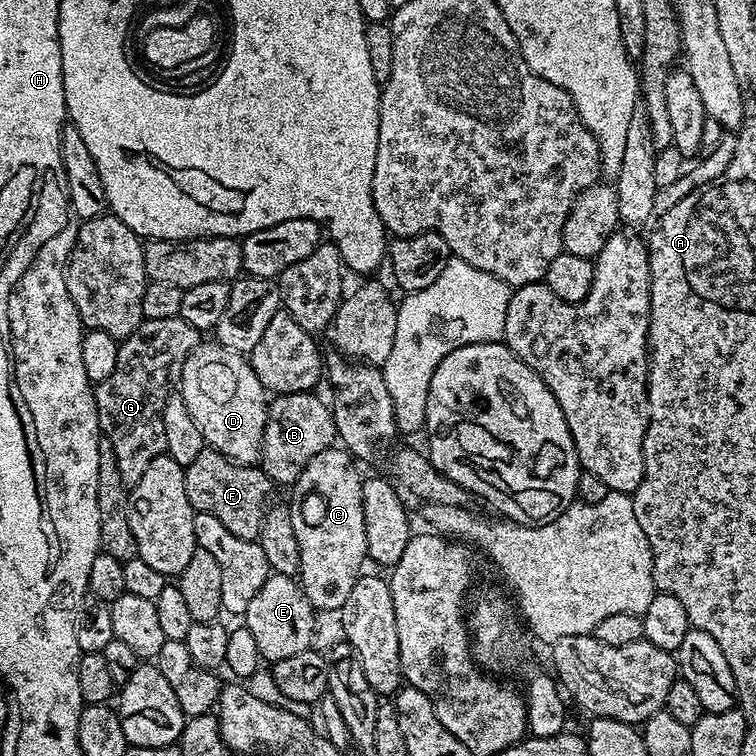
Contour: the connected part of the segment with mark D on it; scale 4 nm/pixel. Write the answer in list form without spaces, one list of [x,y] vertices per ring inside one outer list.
[[[201,342],[197,348],[193,348],[188,361],[184,363],[184,373],[178,381],[178,394],[186,402],[194,422],[198,422],[205,445],[240,464],[255,465],[261,459],[270,396],[262,382],[258,382],[258,374],[254,374],[251,359],[245,353],[235,352],[215,342]]]

